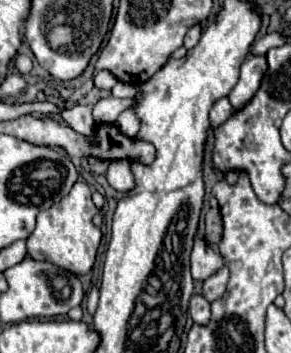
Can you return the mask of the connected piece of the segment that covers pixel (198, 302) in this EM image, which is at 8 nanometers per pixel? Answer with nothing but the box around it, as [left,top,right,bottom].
[190,294,210,326]

